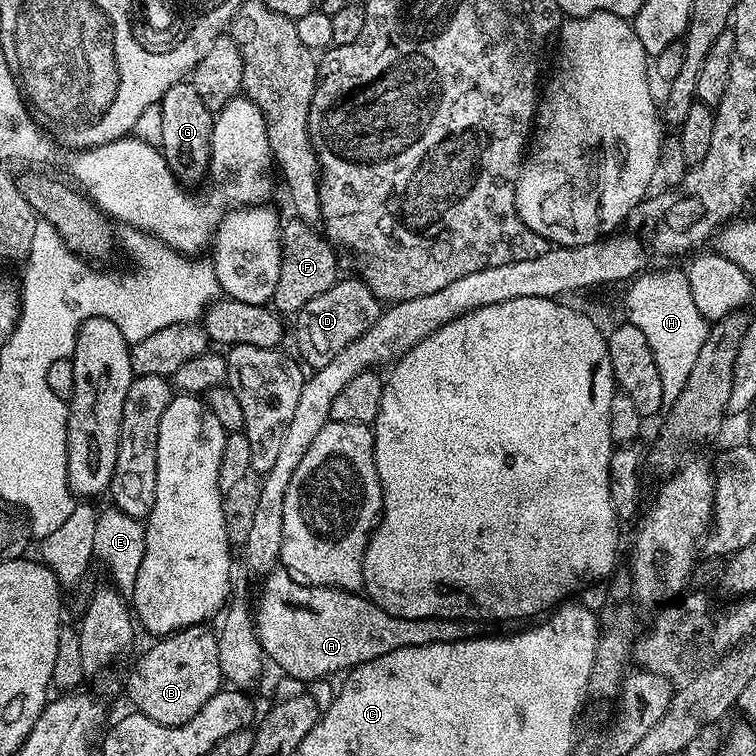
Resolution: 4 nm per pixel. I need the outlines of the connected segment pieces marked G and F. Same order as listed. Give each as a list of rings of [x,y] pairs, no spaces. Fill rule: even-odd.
[[[191,82],[170,86],[158,105],[162,114],[162,138],[159,147],[181,185],[193,186],[208,176],[208,163],[212,160],[212,121],[214,114],[202,102],[198,90]]]
[[[299,218],[285,219],[282,224],[282,266],[278,270],[278,286],[274,286],[270,304],[277,313],[295,314],[318,294],[326,294],[338,279],[336,273],[337,249],[330,243],[327,235]]]

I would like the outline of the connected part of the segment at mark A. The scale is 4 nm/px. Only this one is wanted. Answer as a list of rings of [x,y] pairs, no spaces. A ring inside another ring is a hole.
[[[273,570],[263,577],[260,601],[254,604],[256,634],[263,655],[281,668],[285,677],[320,682],[335,672],[347,673],[390,650],[467,640],[477,635],[475,623],[446,618],[407,620],[386,614],[367,595],[305,584],[287,570]]]

